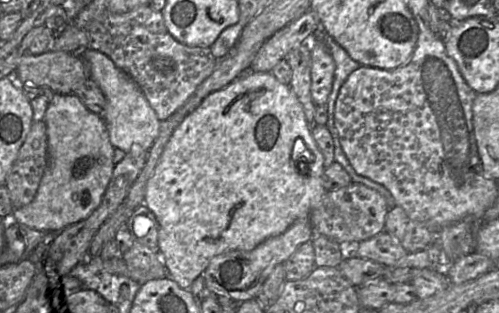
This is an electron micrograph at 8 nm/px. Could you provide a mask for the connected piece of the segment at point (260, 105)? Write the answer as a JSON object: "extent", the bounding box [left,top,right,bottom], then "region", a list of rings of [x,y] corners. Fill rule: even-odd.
{"extent":[144,69,327,289],"region":[[[249,69],[224,88],[211,92],[174,130],[153,175],[146,184],[144,204],[155,214],[159,225],[158,246],[160,253],[163,254],[164,265],[170,274],[168,278],[183,289],[189,288],[199,275],[203,276],[209,262],[215,256],[229,250],[250,251],[264,240],[285,232],[298,218],[310,215],[311,210],[319,205],[327,192],[322,179],[324,170],[324,156],[312,136],[302,104],[290,85],[281,83],[272,72]],[[298,137],[303,139],[306,147],[313,153],[312,163],[294,158],[295,140]]]}

